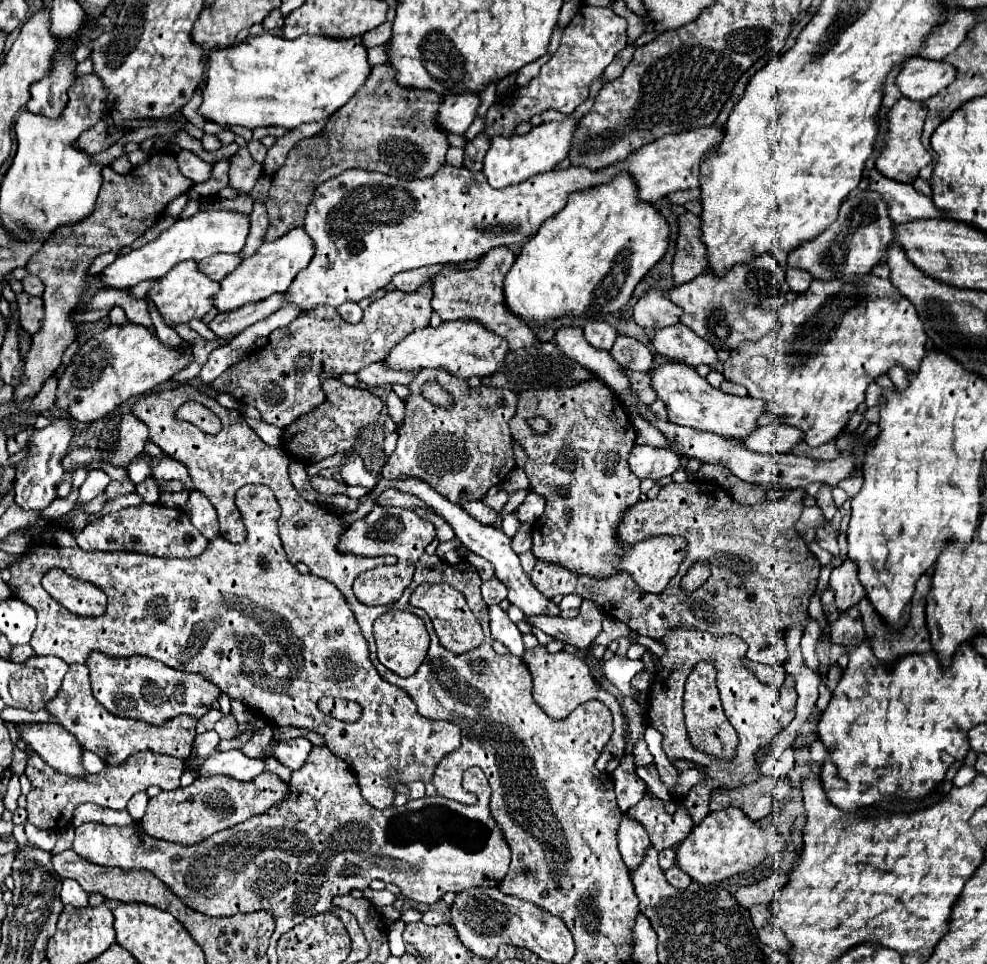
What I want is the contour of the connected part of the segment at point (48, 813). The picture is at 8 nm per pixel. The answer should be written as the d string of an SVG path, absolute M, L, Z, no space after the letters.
M142 751L142 753L134 753L132 757L128 757L124 765L118 765L118 767L107 765L106 769L100 773L75 777L52 769L48 763L42 761L42 757L34 753L28 757L28 765L26 765L26 777L32 783L32 791L26 795L28 797L28 805L26 805L28 821L44 831L60 831L64 827L70 827L68 823L72 823L72 815L76 807L82 803L96 803L108 809L124 809L134 793L146 791L150 785L158 785L164 791L178 789L182 773L184 773L182 759Z

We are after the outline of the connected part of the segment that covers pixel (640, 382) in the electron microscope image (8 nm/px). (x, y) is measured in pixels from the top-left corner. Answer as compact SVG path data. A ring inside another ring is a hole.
M624 369L624 373L628 375L632 389L636 389L636 397L640 397L640 401L644 401L648 405L656 401L656 393L650 387L650 373L636 373L636 371L628 371L628 369Z

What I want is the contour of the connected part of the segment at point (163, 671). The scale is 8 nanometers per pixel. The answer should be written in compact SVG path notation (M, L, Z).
M90 653L86 665L90 669L94 697L106 707L108 713L124 719L144 721L156 727L164 725L166 721L178 715L190 715L202 719L212 709L214 701L218 701L220 697L218 687L206 681L202 675L170 669L150 657L134 655L118 659L118 657L108 657L104 653Z

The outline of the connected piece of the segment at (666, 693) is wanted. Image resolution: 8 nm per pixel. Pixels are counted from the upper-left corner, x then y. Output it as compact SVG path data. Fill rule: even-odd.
M674 627L670 629L658 643L664 645L666 653L660 657L660 671L656 677L652 677L652 683L648 687L648 709L646 709L646 721L654 729L662 733L662 751L666 753L668 761L674 765L676 759L690 761L698 765L698 769L706 775L704 781L696 783L690 793L682 799L684 809L690 813L692 823L698 825L708 813L710 813L710 795L714 789L732 789L740 785L748 785L756 781L762 771L756 761L758 749L762 749L766 743L770 743L780 729L782 719L782 707L778 703L778 693L772 691L770 685L758 681L754 671L744 667L744 655L746 655L746 643L740 637L724 637L714 639L710 633L692 629L692 627ZM702 659L712 659L716 663L716 687L720 693L722 707L726 711L728 721L738 731L740 743L736 749L736 757L732 763L720 763L714 757L708 757L706 753L696 751L686 735L684 727L684 713L682 713L682 695L684 695L684 683L688 677L688 671L694 669L694 665Z

